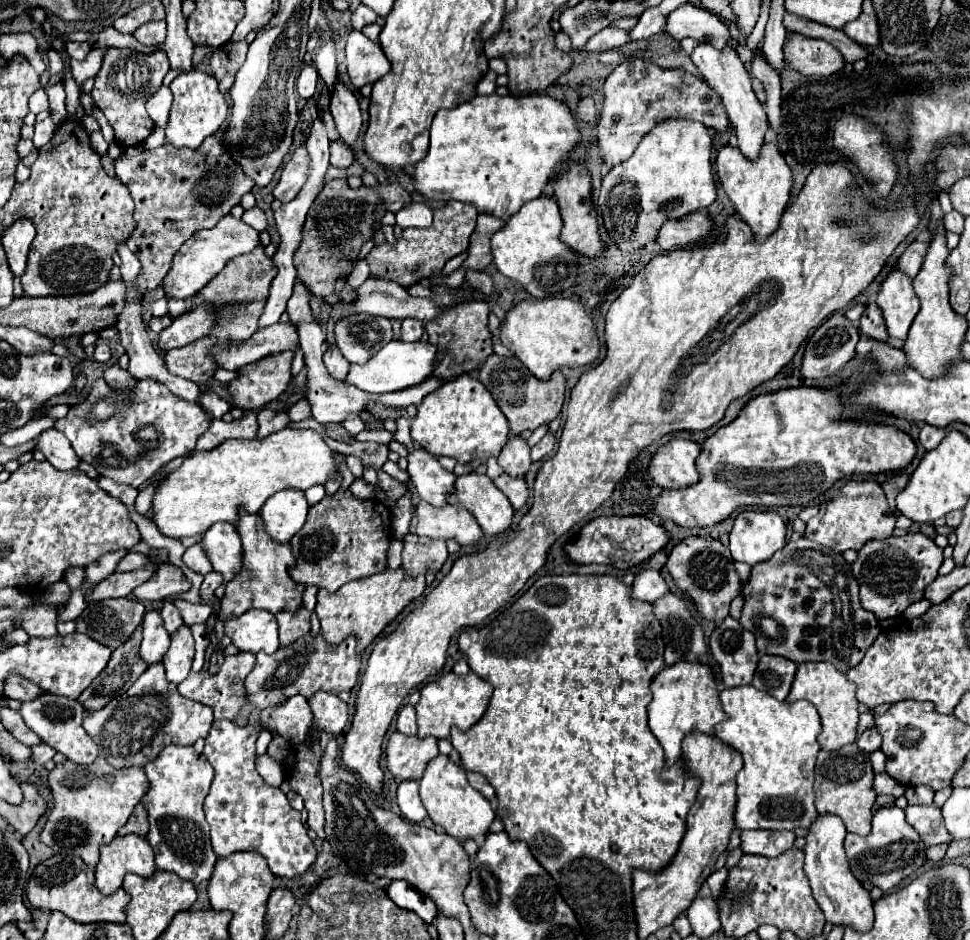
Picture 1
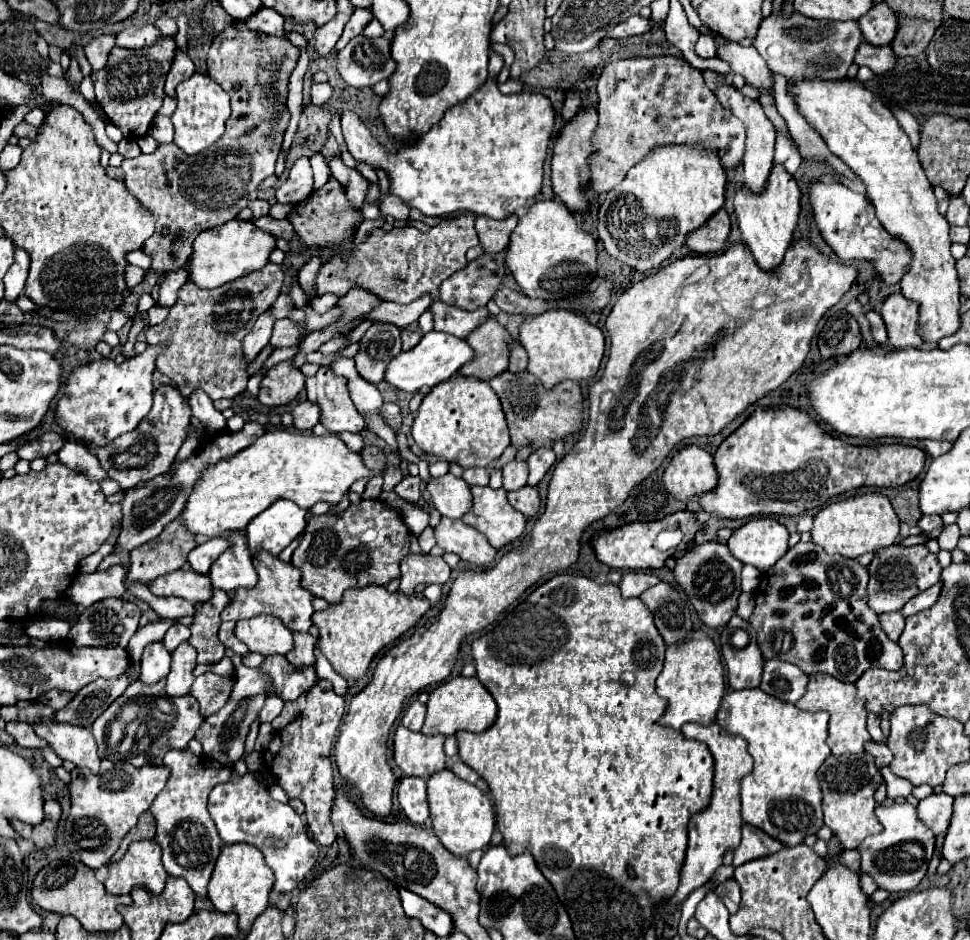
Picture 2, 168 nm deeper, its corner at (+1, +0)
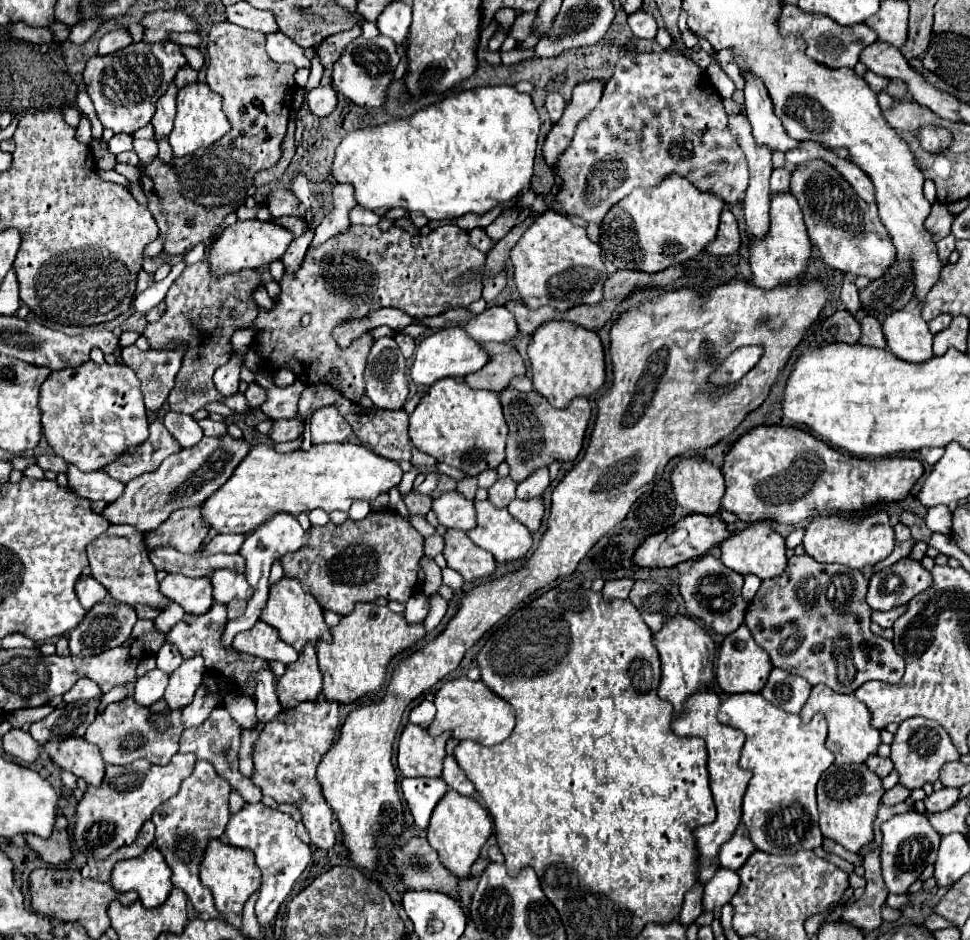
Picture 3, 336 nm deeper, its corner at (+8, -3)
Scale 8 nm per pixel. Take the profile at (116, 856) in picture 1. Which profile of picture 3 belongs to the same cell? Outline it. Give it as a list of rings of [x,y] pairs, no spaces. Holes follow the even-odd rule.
[[[149,848],[143,856],[117,862],[109,882],[121,894],[135,890],[145,908],[161,906],[173,888],[171,868],[157,848]]]

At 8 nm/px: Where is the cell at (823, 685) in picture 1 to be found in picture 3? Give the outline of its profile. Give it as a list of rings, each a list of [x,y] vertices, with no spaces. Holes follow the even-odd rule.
[[[813,686],[809,700],[805,702],[803,710],[799,712],[801,720],[811,720],[817,712],[825,714],[829,724],[829,736],[827,736],[827,748],[835,754],[835,764],[853,764],[853,762],[865,762],[871,754],[877,752],[877,746],[881,742],[879,732],[869,724],[871,714],[863,702],[859,702],[853,694],[837,694],[829,690],[827,686]]]

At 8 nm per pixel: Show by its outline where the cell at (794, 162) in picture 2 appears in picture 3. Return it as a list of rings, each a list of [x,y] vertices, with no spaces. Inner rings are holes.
[[[775,168],[771,174],[771,192],[787,192],[791,180],[791,168]]]

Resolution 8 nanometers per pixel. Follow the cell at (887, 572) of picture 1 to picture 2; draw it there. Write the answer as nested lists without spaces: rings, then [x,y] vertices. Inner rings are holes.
[[[892,545],[890,549],[888,547],[880,549],[868,567],[868,573],[870,573],[868,605],[870,605],[870,609],[874,609],[878,615],[890,613],[890,611],[900,611],[906,601],[910,601],[924,589],[938,583],[940,571],[942,571],[942,567],[938,565],[936,555],[930,553],[924,545],[914,545],[914,547]]]

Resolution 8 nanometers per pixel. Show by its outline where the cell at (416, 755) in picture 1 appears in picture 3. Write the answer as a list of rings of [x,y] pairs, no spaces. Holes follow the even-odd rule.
[[[407,724],[399,736],[397,752],[397,766],[401,776],[441,776],[445,742],[449,738],[449,734],[431,736],[427,730],[415,724]]]

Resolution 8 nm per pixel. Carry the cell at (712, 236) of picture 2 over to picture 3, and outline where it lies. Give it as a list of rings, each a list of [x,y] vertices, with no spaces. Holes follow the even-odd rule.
[[[723,210],[721,212],[721,222],[719,222],[717,236],[705,248],[705,252],[707,254],[717,254],[717,256],[727,256],[727,254],[737,252],[739,242],[741,242],[741,238],[739,238],[737,222],[735,222],[735,218],[733,218],[733,214],[729,210]]]

